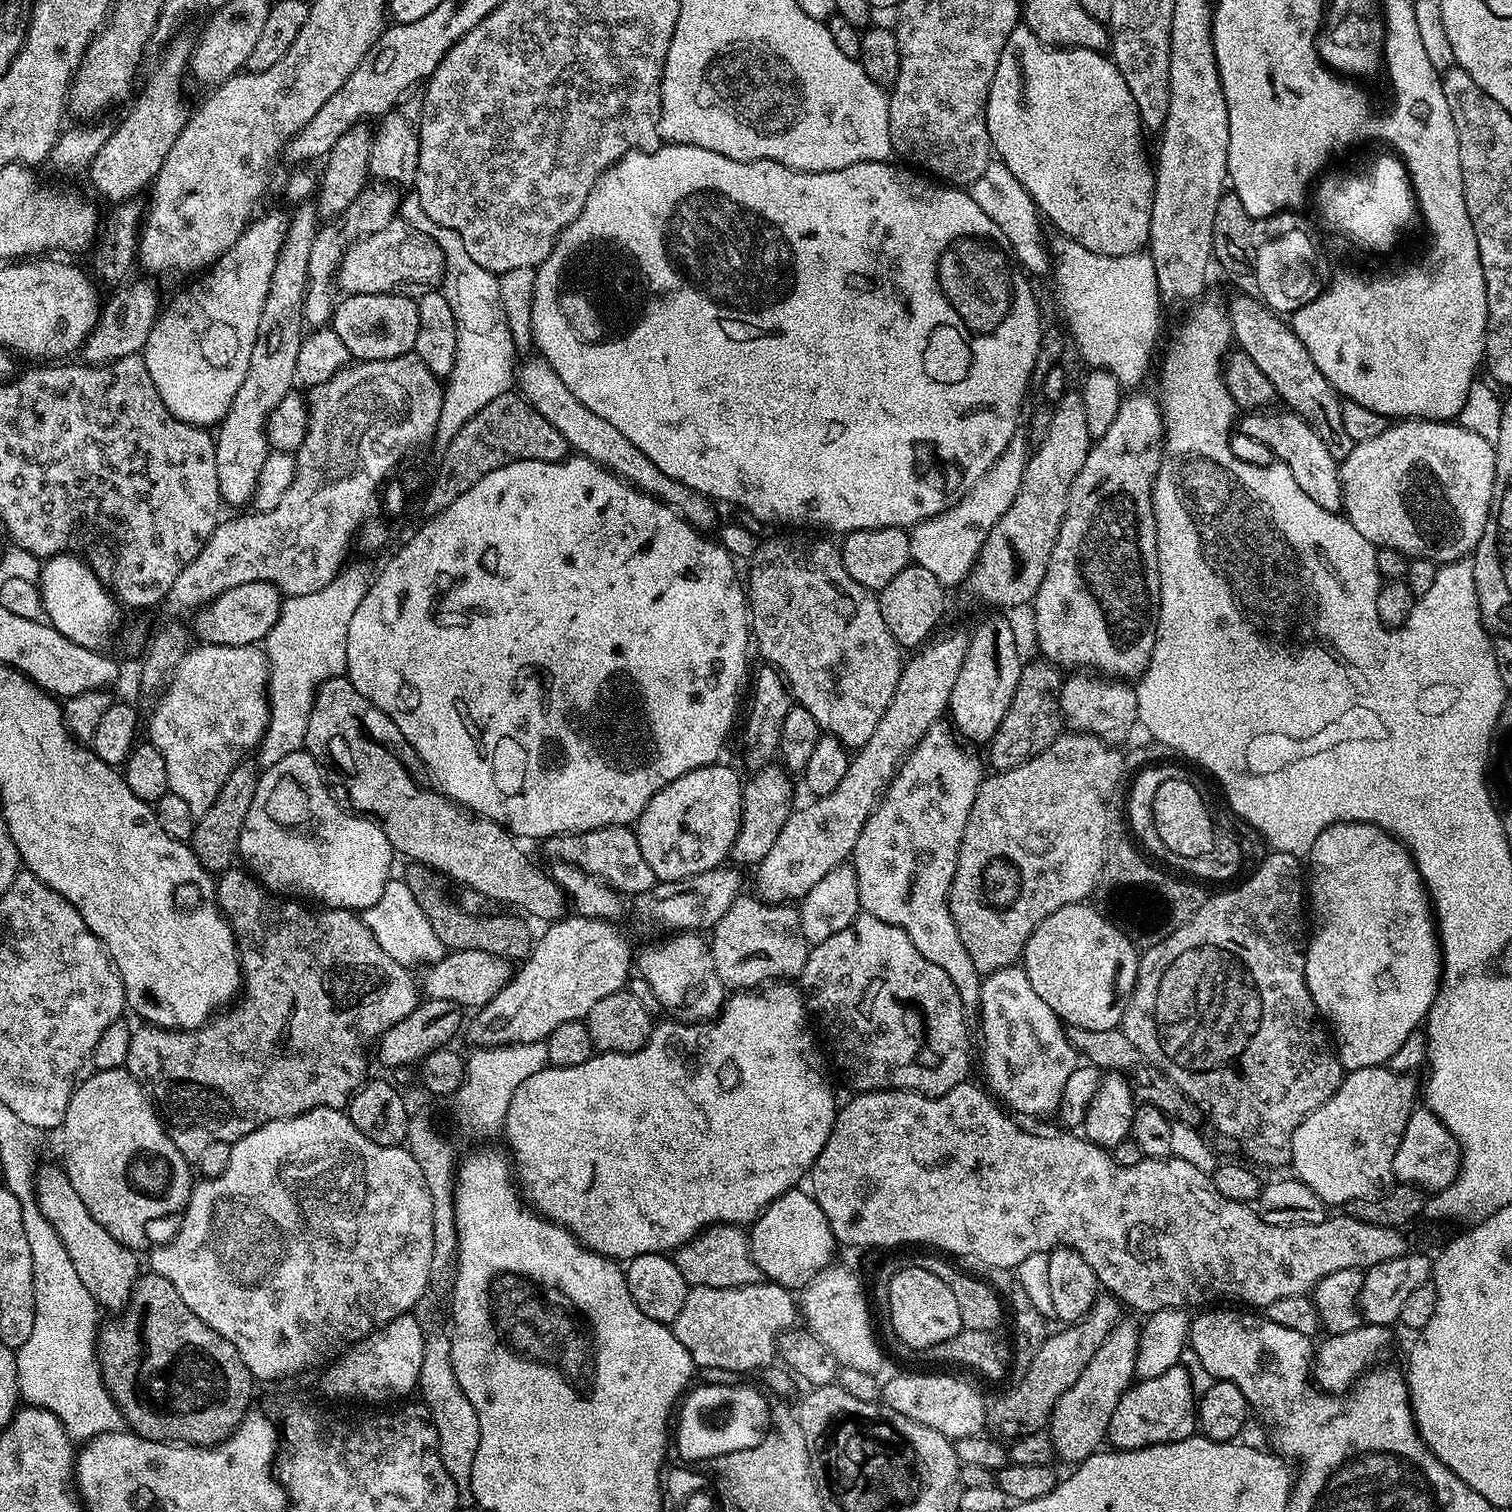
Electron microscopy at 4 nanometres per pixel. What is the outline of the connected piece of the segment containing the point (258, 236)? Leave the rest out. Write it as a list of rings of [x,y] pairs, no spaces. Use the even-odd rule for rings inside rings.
[[[272,212],[261,220],[253,219],[236,239],[234,246],[226,250],[226,254],[219,256],[203,274],[197,275],[193,279],[197,280],[189,288],[182,289],[169,304],[167,301],[163,305],[150,330],[150,338],[146,338],[142,355],[162,402],[166,402],[166,410],[170,410],[174,418],[201,426],[216,426],[226,418],[238,388],[245,381],[246,370],[249,369],[250,354],[258,338],[263,303],[270,290],[271,276],[282,250],[288,223],[289,217],[280,212]]]

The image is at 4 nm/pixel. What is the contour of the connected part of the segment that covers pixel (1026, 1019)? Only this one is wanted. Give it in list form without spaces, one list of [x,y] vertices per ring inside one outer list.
[[[1018,964],[987,973],[980,983],[979,1002],[980,1058],[987,1089],[1013,1113],[1053,1115],[1060,1107],[1067,1079],[1080,1064],[1063,1021],[1035,993]]]

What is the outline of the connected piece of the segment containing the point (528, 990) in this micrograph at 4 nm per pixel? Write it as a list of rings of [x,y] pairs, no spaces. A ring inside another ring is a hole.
[[[565,915],[562,920],[553,920],[544,933],[535,937],[531,952],[515,969],[514,975],[506,987],[489,1004],[471,1017],[466,1028],[468,1040],[476,1048],[497,1048],[503,1044],[525,1044],[526,1042],[543,1042],[549,1034],[558,1030],[562,1022],[584,1020],[594,1010],[594,1005],[606,994],[621,991],[627,985],[634,968],[634,947],[616,929],[610,920],[595,920],[589,916]]]

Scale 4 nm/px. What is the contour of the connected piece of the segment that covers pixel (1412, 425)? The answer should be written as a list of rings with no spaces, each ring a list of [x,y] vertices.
[[[1409,420],[1393,423],[1378,438],[1356,444],[1350,458],[1339,461],[1344,495],[1343,515],[1377,548],[1398,550],[1413,560],[1429,560],[1437,566],[1471,557],[1486,530],[1492,491],[1496,481],[1493,441],[1472,433],[1459,422]]]

